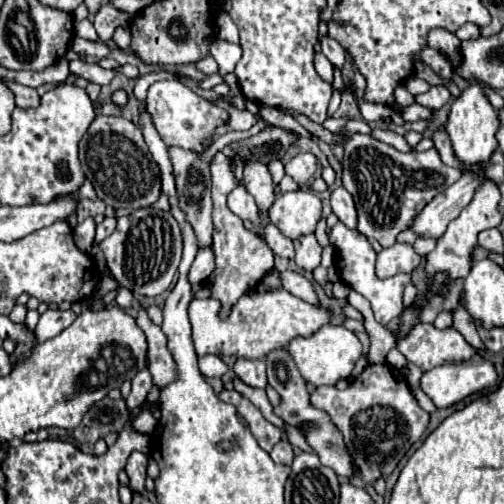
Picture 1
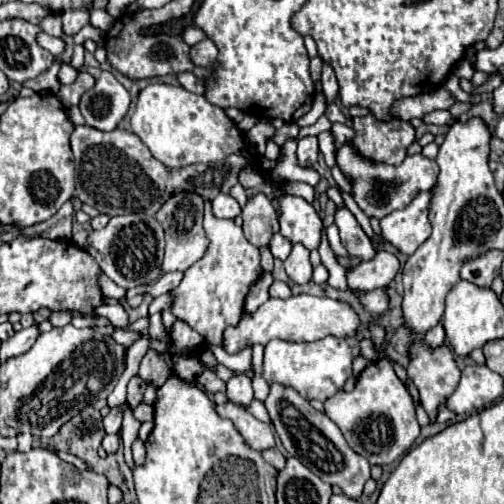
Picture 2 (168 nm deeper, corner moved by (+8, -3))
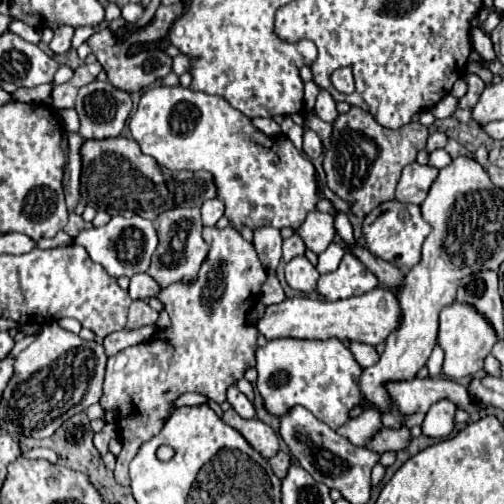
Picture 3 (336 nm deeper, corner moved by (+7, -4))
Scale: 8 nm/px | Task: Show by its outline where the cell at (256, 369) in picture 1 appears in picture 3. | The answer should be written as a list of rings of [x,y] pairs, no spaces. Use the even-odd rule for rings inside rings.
[[[233,385],[233,387],[229,387],[229,391],[227,391],[227,401],[231,403],[231,407],[243,417],[243,419],[253,419],[255,417],[255,407],[253,407],[253,403]]]

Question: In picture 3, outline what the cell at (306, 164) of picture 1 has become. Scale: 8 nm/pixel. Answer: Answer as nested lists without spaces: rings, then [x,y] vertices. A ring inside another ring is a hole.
[[[305,131],[305,135],[303,135],[303,153],[309,159],[319,159],[321,157],[323,145],[321,145],[321,139],[317,137],[315,131]]]

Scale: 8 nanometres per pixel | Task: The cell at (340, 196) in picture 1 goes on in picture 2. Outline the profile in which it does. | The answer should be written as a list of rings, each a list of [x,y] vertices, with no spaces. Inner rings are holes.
[[[336,208],[334,222],[336,222],[336,226],[340,228],[342,244],[346,246],[346,250],[348,250],[354,258],[368,260],[368,258],[372,258],[372,254],[376,254],[370,238],[364,234],[364,230],[360,228],[360,224],[356,222],[354,214],[352,214],[348,208]]]

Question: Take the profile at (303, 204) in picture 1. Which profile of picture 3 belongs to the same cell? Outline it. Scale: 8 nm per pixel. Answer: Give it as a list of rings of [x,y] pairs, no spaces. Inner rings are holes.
[[[313,211],[313,213],[307,215],[305,223],[301,225],[301,229],[299,229],[297,233],[299,233],[301,239],[305,241],[305,245],[319,255],[319,253],[323,253],[323,251],[329,247],[329,243],[335,239],[333,215],[321,213],[321,211]]]

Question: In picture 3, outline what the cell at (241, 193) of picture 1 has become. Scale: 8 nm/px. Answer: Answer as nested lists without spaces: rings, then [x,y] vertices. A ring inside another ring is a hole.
[[[209,199],[201,205],[201,217],[203,217],[203,225],[205,227],[213,227],[221,217],[223,217],[225,205],[219,199]]]

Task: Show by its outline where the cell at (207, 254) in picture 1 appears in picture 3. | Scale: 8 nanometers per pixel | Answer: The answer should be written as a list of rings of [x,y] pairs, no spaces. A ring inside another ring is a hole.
[[[139,273],[131,277],[129,283],[129,297],[131,299],[145,299],[145,297],[155,297],[157,295],[157,283],[149,279],[147,273]]]

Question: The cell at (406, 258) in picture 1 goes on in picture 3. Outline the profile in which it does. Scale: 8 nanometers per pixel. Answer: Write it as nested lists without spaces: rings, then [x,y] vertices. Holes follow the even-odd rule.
[[[345,251],[339,269],[319,277],[317,291],[327,301],[337,301],[353,295],[363,295],[375,285],[379,285],[377,277],[351,251]]]

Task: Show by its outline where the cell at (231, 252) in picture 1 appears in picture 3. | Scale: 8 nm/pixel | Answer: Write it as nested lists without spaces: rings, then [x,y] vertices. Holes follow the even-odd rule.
[[[205,227],[203,239],[211,245],[207,261],[201,265],[197,283],[173,283],[173,287],[167,287],[157,297],[161,303],[165,303],[165,309],[169,313],[171,325],[159,333],[155,333],[149,341],[131,345],[117,355],[107,359],[105,367],[105,383],[103,383],[103,397],[99,405],[105,411],[117,413],[117,427],[119,427],[119,441],[121,441],[121,453],[117,455],[115,465],[115,481],[123,487],[129,485],[129,461],[137,453],[137,447],[145,441],[149,441],[153,435],[157,435],[165,421],[175,411],[175,399],[183,393],[201,393],[209,397],[215,403],[225,401],[225,391],[229,385],[235,385],[249,367],[255,367],[255,349],[257,349],[257,327],[253,327],[247,321],[247,315],[259,301],[261,285],[267,279],[267,271],[257,259],[257,253],[249,241],[241,237],[239,231],[233,231],[233,227],[217,229],[217,227]]]

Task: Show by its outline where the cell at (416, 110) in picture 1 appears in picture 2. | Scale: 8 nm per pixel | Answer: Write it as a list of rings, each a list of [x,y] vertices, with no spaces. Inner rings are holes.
[[[434,110],[424,116],[424,124],[452,124],[452,118],[448,110]]]

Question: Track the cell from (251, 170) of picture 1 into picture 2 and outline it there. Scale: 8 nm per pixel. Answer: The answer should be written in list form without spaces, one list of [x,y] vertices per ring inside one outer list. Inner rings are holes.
[[[252,194],[242,210],[244,234],[254,246],[268,246],[268,238],[280,230],[276,210],[266,194]]]

